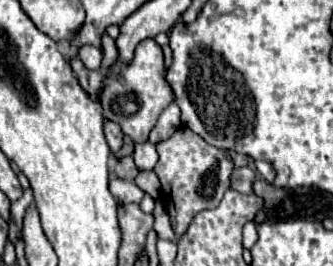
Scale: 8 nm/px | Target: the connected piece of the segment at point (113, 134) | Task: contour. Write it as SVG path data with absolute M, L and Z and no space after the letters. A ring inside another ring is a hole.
M105 121L105 139L107 139L111 151L117 151L123 143L123 133L121 133L119 125L115 125L113 121Z

